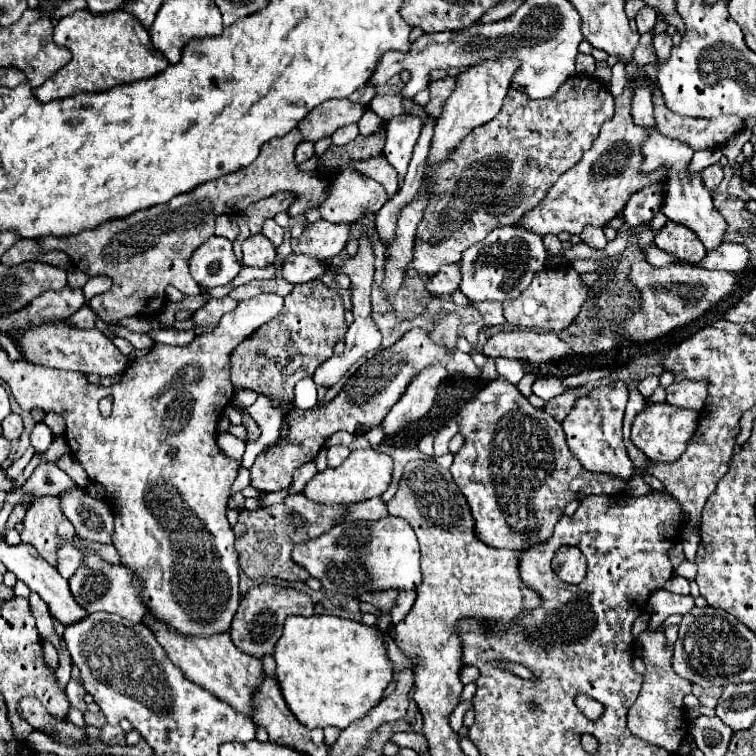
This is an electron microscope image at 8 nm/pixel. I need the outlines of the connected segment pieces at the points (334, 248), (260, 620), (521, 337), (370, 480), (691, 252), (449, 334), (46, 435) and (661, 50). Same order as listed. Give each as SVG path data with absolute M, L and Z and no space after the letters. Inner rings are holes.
M320 219L314 225L308 225L304 233L292 239L292 251L309 255L321 261L329 261L340 254L342 247L350 239L348 223L330 223Z
M262 583L252 587L240 601L240 607L234 615L232 621L232 629L230 629L230 637L234 641L234 645L248 653L254 655L258 659L266 657L266 655L274 655L274 647L282 635L284 629L284 619L288 615L302 615L302 617L310 617L314 613L314 603L310 599L310 595L306 595L304 591L292 589L292 587L280 587L280 585L270 585L270 583Z
M500 331L486 341L482 353L492 359L506 357L530 363L546 363L570 355L570 347L554 333L546 331Z
M372 447L368 449L356 449L350 453L350 457L336 469L324 469L322 473L316 473L312 481L308 481L308 485L304 487L304 495L308 495L308 499L314 499L316 503L360 503L360 501L368 501L376 495L382 495L390 483L392 483L392 469L394 469L394 461L390 455L380 453Z
M668 221L666 227L662 227L656 233L654 243L658 249L670 253L672 257L676 257L682 263L698 265L706 257L704 245L696 237L696 233L684 225L676 225L674 221Z
M450 313L450 315L444 317L444 321L440 321L440 325L434 331L430 331L430 335L436 343L442 343L448 349L454 349L456 347L458 325L460 325L460 317L456 313Z
M44 421L36 423L36 427L34 427L34 431L32 431L32 445L34 445L34 449L36 449L38 453L46 451L48 445L50 445L50 441L52 441L52 437L54 437L54 435L52 435L50 427L48 427Z
M658 33L658 35L654 35L654 49L656 49L658 61L660 61L660 59L668 59L670 49L672 49L672 37L670 37L668 33Z

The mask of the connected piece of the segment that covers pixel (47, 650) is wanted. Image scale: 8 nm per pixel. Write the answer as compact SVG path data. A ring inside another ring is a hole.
M43 642L42 646L46 664L51 669L54 669L54 671L56 671L59 663L58 651L54 648L54 646L50 642Z

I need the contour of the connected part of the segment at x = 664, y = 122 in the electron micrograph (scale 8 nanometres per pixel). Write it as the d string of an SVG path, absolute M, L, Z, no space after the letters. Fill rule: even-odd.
M660 87L652 91L652 103L654 103L654 119L656 119L654 127L666 137L686 143L694 151L724 147L724 143L732 135L740 133L746 127L744 119L738 115L712 117L712 119L680 117L668 111L668 107L664 107L664 97L660 93Z

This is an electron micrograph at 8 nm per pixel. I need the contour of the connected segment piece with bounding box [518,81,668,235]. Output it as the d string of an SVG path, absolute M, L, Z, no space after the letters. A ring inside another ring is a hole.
M636 81L626 83L622 95L616 97L614 119L604 123L598 139L588 149L588 153L584 153L582 161L576 163L576 167L572 167L564 175L560 175L560 179L544 197L544 203L540 203L536 211L530 211L528 215L524 215L524 219L518 225L528 227L530 231L536 231L538 235L546 235L546 233L558 235L562 231L570 235L580 235L584 225L588 223L604 227L610 219L618 217L624 211L628 199L634 193L666 179L664 175L668 175L668 167L660 167L652 173L642 171L642 163L644 163L642 143L648 139L650 131L642 125L636 125L630 113L630 103L632 103L636 85L638 85Z

